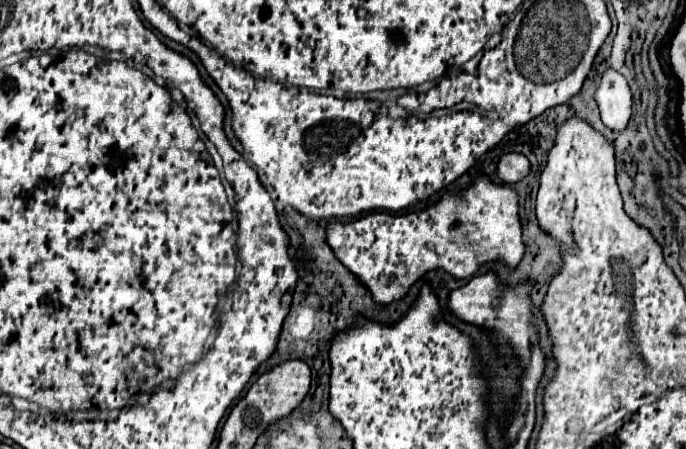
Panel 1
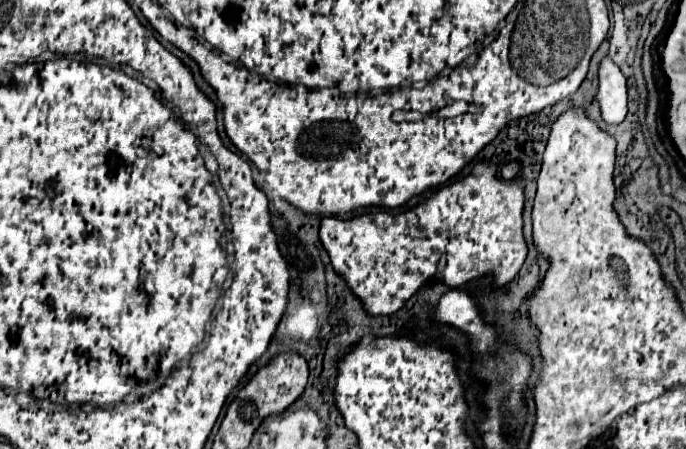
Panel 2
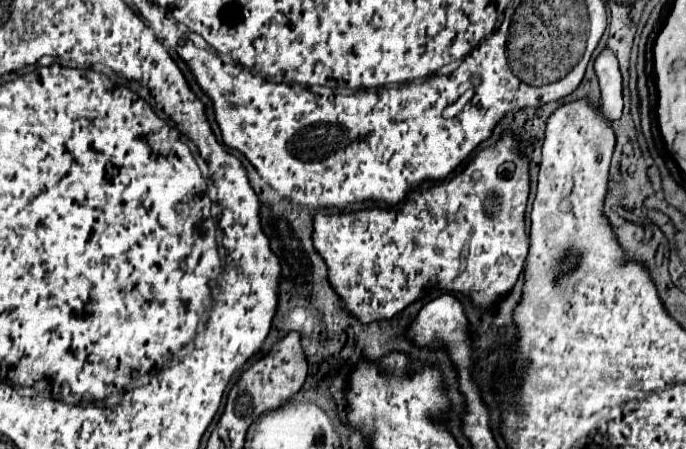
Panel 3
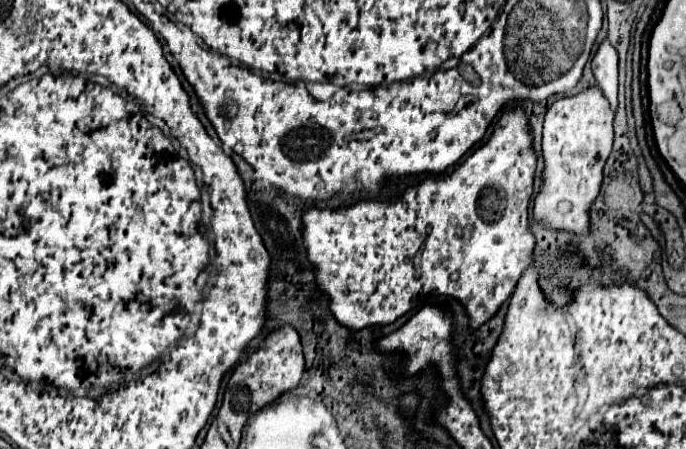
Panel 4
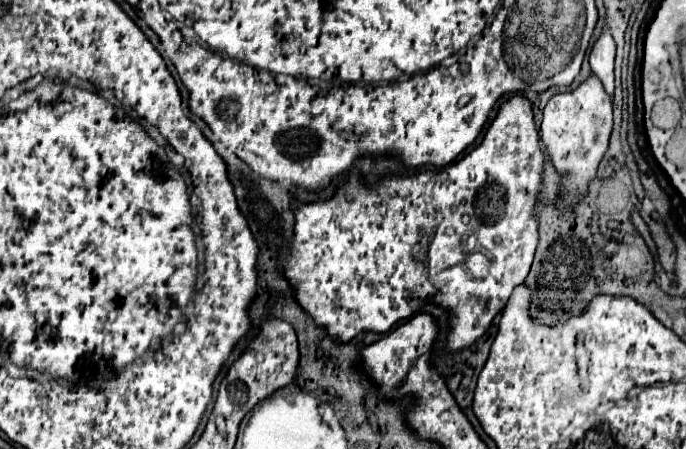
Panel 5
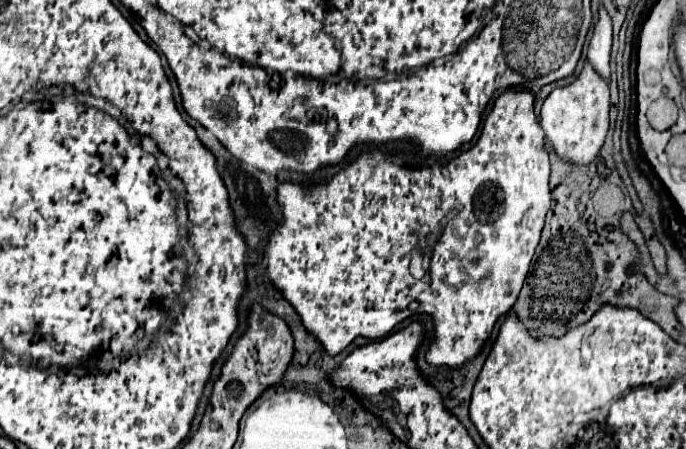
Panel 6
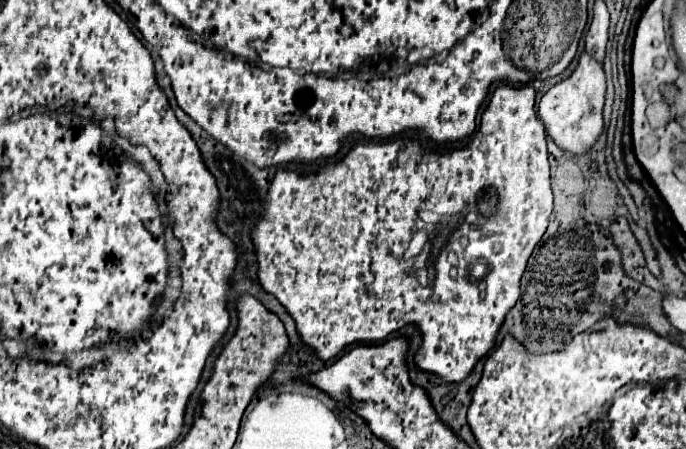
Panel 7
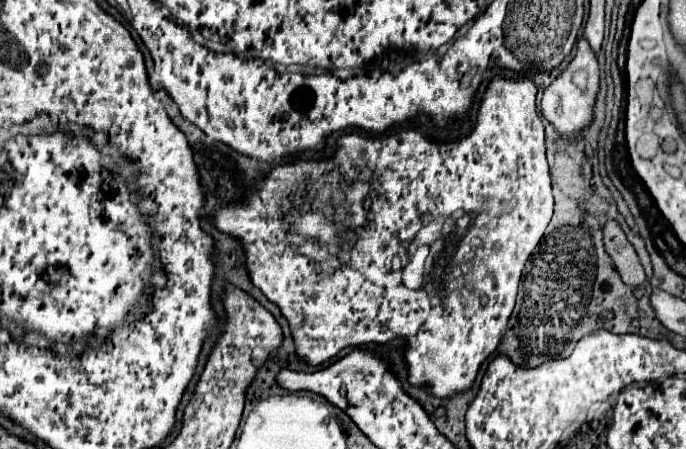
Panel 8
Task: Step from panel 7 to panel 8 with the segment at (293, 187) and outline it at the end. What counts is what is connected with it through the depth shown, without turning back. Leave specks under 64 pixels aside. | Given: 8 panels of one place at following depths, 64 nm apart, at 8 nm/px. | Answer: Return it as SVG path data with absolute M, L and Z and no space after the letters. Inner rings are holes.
M494 78L486 90L486 96L482 98L472 132L466 138L448 144L432 144L420 130L402 130L386 140L376 138L372 144L350 144L350 148L346 148L342 138L334 158L320 166L320 174L332 170L340 172L340 186L324 184L316 192L314 204L302 202L300 196L300 186L310 180L310 174L296 166L284 166L280 172L272 172L272 176L268 176L268 184L264 184L264 188L256 188L248 196L248 202L218 210L214 222L222 232L242 240L250 280L266 294L268 300L280 306L282 314L290 322L298 356L312 366L328 362L346 346L368 342L384 344L396 336L404 336L412 344L412 354L406 354L410 384L426 384L438 398L448 398L456 392L468 390L480 364L498 348L506 332L508 316L516 304L524 264L536 244L542 240L552 218L554 198L546 162L544 124L536 112L534 82L530 78L516 82ZM388 176L392 178L390 182ZM284 184L288 184L288 188L284 188ZM294 196L296 202L292 206ZM346 196L352 202L349 210ZM426 210L430 210L434 217L450 216L457 210L474 214L484 212L484 216L488 216L488 258L482 258L484 262L460 262L462 272L446 272L442 282L444 296L440 302L436 294L406 288L402 282L402 272L392 272L394 256L408 248L414 234L422 226L420 214ZM335 226L350 227L354 231L354 238L358 239L354 248L340 250L340 238Z

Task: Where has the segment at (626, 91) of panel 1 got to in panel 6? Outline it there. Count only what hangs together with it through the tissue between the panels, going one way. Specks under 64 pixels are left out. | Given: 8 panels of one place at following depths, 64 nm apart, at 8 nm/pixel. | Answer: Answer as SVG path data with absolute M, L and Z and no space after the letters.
M600 8L600 20L594 28L594 36L588 46L588 62L610 84L610 52L612 52L612 24L604 8Z

